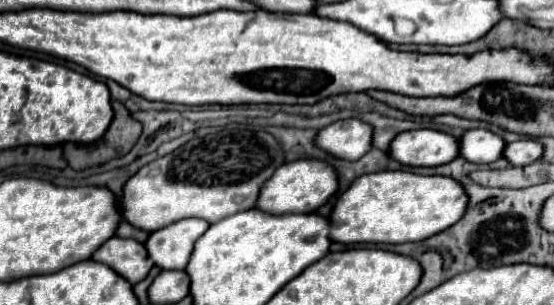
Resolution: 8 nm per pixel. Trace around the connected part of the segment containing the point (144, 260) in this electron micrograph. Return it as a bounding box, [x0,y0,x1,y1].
[93,237,153,285]

